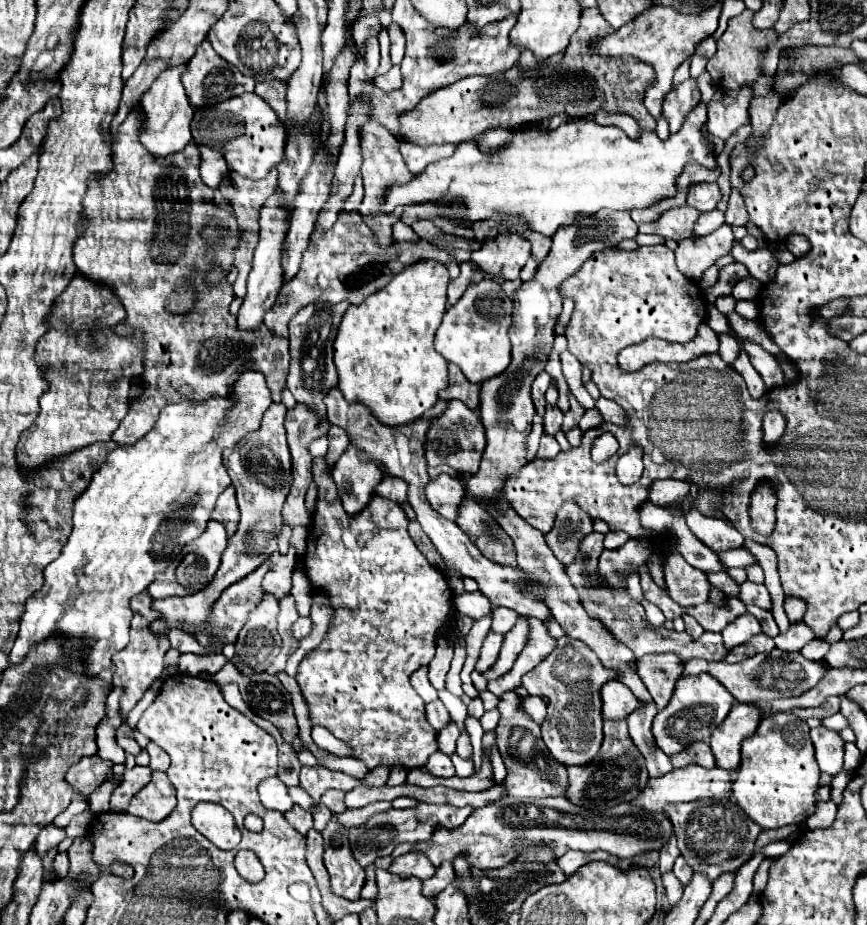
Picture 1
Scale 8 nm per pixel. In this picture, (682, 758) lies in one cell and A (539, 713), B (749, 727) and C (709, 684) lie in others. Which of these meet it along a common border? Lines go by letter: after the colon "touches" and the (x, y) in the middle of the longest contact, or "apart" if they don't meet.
A: apart
B: touches (712, 753)
C: touches (689, 744)

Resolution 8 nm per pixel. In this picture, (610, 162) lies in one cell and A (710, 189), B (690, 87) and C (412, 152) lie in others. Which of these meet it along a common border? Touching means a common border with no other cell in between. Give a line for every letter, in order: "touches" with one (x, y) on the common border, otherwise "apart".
A: touches (697, 184)
B: touches (683, 119)
C: touches (436, 161)

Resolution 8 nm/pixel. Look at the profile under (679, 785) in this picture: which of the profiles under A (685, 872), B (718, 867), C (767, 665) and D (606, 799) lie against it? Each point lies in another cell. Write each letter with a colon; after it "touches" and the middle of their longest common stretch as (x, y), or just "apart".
A: apart
B: touches (695, 800)
C: apart
D: touches (642, 790)

